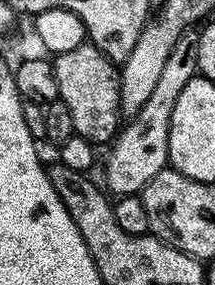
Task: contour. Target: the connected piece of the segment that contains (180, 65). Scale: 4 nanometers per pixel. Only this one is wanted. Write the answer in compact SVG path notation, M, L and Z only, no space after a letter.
M188 30L181 34L181 38L173 46L169 58L165 58L165 66L157 77L157 86L151 95L137 110L135 116L130 117L120 127L113 143L111 153L107 156L107 169L103 176L107 179L105 188L112 197L133 196L142 193L143 188L154 178L162 168L168 167L167 151L169 150L169 126L173 118L173 102L189 82L197 74L197 31Z

